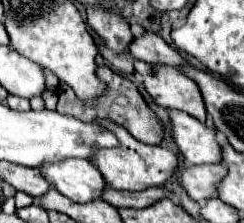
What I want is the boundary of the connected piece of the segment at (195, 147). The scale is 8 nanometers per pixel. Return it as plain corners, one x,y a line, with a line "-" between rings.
170,111
170,125
172,139
188,165
220,161
220,145
216,141
216,133
204,123
196,121
184,111

